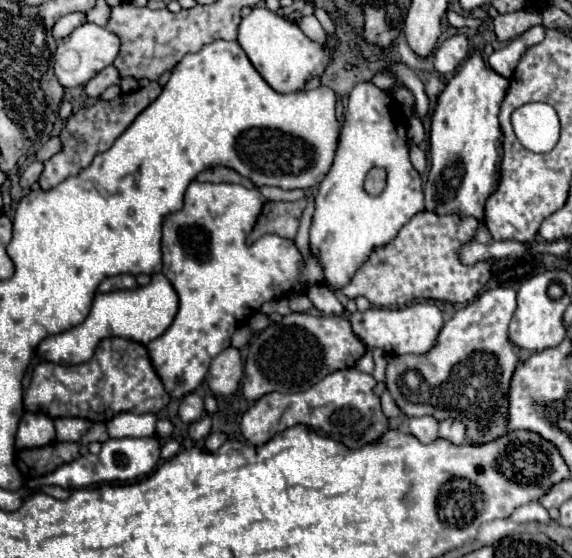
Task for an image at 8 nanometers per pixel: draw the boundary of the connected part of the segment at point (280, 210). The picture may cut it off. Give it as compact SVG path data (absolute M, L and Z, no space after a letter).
M306 198L296 202L266 202L254 230L248 236L248 244L254 244L266 234L276 234L282 238L294 238Z

